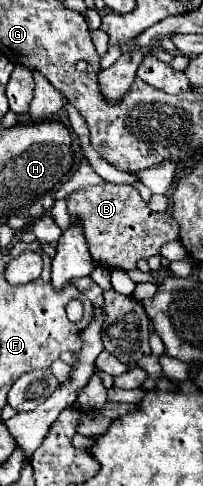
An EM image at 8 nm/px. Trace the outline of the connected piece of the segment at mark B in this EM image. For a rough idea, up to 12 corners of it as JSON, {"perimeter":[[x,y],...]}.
{"perimeter":[[129,185],[65,197],[91,259],[135,271],[179,239]]}

